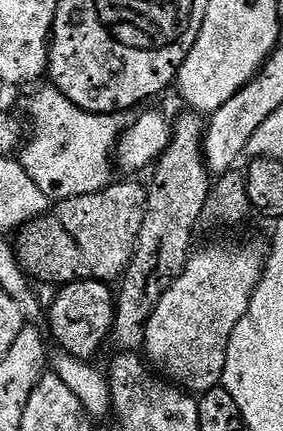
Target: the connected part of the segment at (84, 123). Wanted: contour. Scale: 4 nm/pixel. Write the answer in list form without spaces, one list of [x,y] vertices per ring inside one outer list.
[[[45,87],[30,100],[29,127],[32,131],[20,152],[28,178],[32,178],[52,202],[102,191],[112,182],[110,164],[112,168],[112,157],[124,131],[123,117],[80,110],[80,106],[64,98],[58,88]]]

